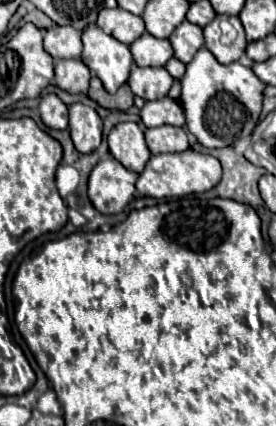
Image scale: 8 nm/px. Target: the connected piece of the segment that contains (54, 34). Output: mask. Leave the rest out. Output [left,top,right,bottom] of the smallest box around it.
[44,26,82,58]

